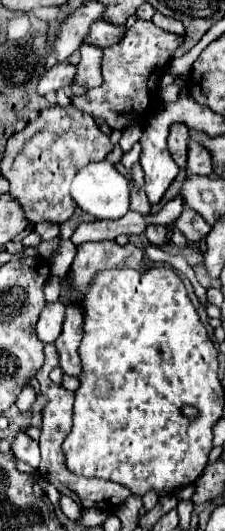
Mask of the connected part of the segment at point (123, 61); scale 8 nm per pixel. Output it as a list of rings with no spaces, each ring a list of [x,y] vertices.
[[[138,19],[118,43],[104,49],[102,85],[96,89],[88,89],[80,97],[72,97],[74,107],[90,113],[94,119],[104,119],[112,129],[124,129],[134,117],[146,119],[152,105],[156,105],[150,95],[156,95],[158,79],[180,43],[180,35],[156,27],[152,21]]]

